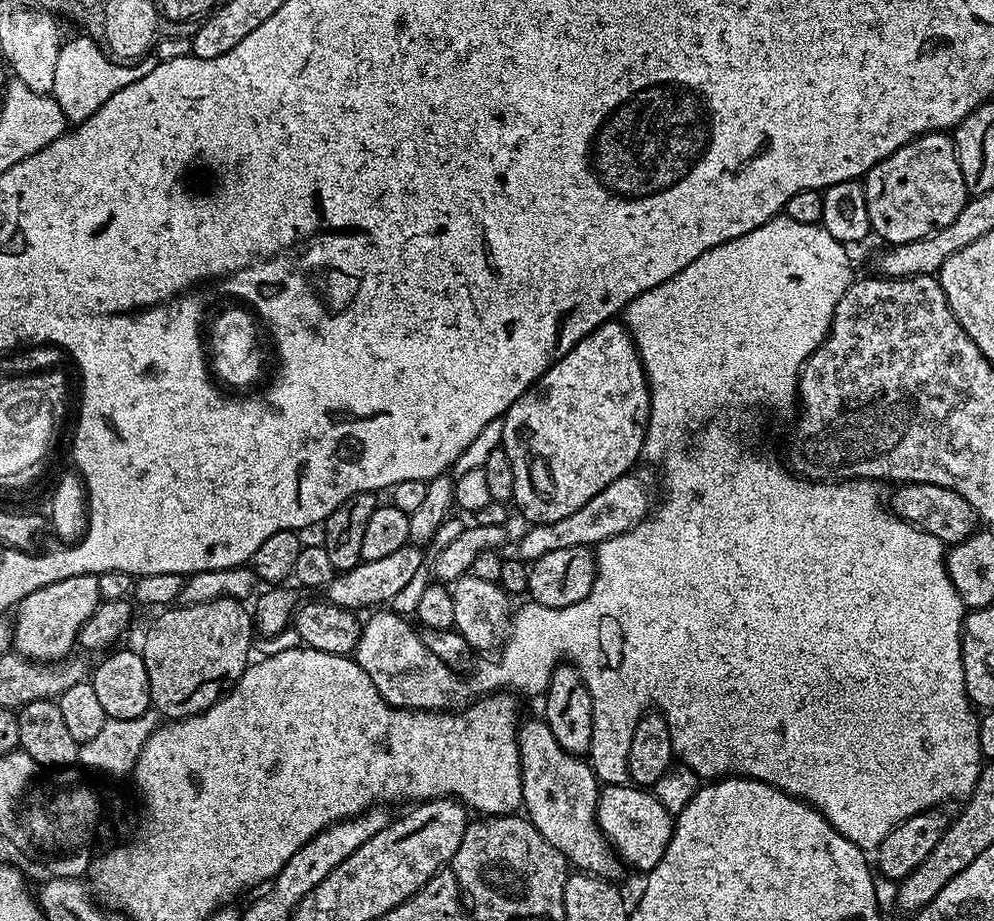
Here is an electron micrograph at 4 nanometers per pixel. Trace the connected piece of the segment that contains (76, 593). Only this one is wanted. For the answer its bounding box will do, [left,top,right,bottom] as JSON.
[12,574,100,662]

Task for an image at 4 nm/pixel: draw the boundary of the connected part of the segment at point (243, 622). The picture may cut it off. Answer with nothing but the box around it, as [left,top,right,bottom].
[142,598,254,720]

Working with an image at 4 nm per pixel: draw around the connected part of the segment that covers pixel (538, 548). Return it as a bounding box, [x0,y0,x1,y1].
[519,474,653,562]

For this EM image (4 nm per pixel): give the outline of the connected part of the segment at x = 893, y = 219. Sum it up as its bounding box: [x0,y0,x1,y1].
[862,132,970,245]

